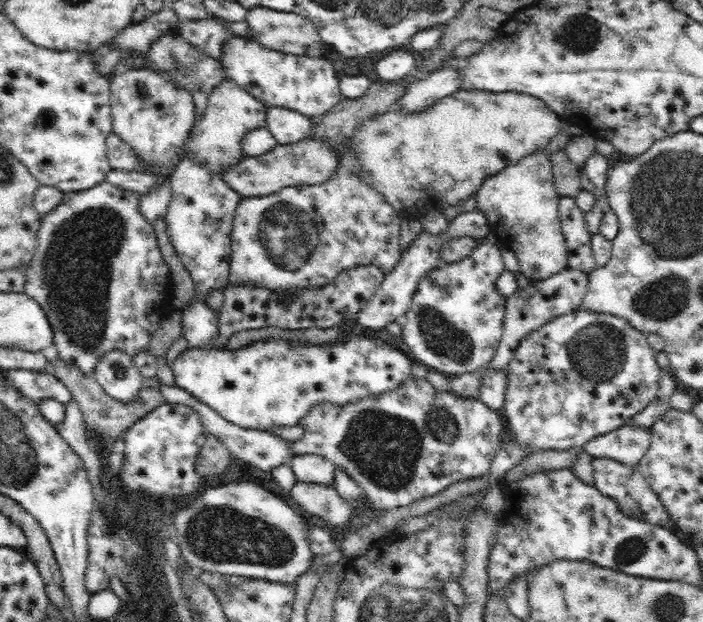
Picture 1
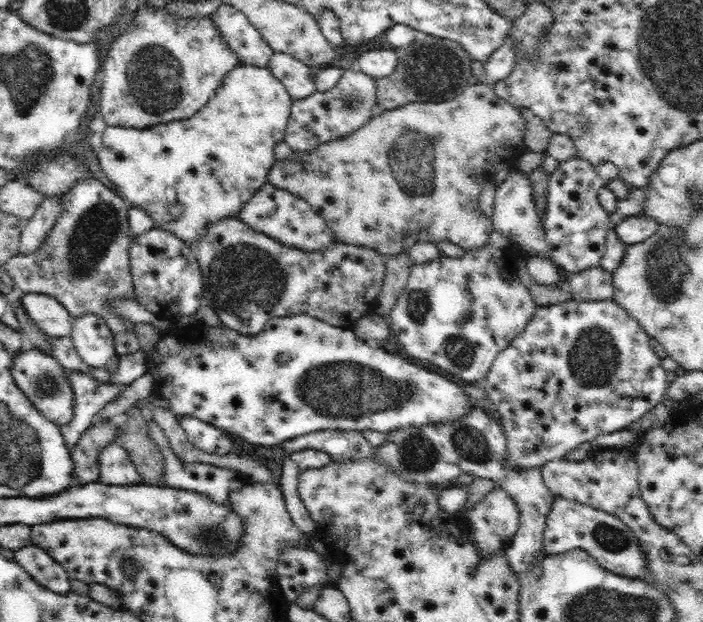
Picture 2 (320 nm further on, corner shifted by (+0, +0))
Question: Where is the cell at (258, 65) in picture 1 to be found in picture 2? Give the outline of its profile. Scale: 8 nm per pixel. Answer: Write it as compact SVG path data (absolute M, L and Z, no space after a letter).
M273 52L267 67L294 100L306 98L317 91L311 68L291 54Z

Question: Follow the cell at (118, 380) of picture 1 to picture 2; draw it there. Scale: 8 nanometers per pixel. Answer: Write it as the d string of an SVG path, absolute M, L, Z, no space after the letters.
M84 314L74 320L71 340L80 359L93 369L107 369L106 364L117 355L114 334L96 314Z

